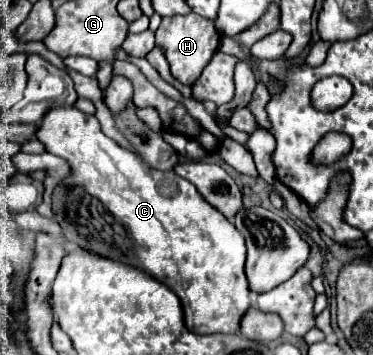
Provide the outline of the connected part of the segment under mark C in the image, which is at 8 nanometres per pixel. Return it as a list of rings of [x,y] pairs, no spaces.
[[[52,107],[42,117],[36,129],[36,139],[44,143],[48,153],[66,159],[72,169],[72,175],[66,177],[52,195],[56,213],[54,219],[62,227],[64,237],[68,237],[68,243],[142,269],[164,283],[168,289],[172,289],[172,293],[178,295],[184,309],[184,323],[192,333],[234,335],[240,331],[240,321],[250,309],[250,287],[244,275],[244,237],[218,209],[208,205],[208,201],[196,193],[192,183],[178,177],[174,171],[160,171],[150,167],[142,161],[142,157],[106,137],[94,115],[86,115],[76,107]]]

